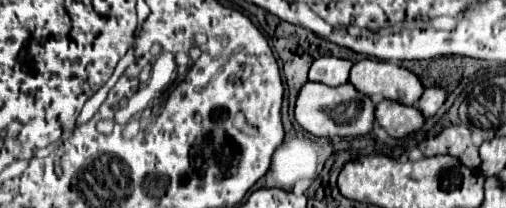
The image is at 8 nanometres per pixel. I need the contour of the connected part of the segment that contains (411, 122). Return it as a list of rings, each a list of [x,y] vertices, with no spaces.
[[[383,100],[377,104],[377,122],[395,138],[413,134],[425,124],[425,116],[417,106],[405,106],[401,102]]]

